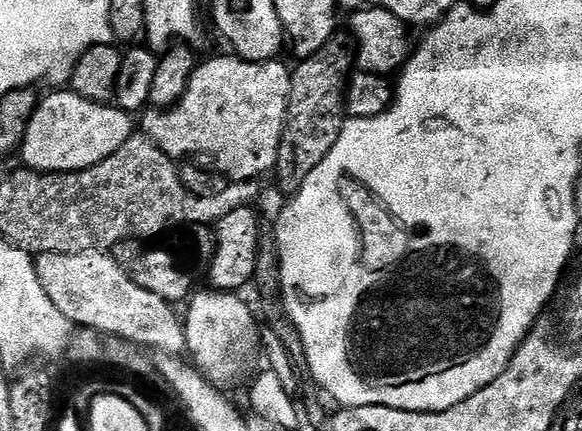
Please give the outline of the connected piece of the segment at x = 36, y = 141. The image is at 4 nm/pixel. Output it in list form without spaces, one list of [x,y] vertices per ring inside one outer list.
[[[51,91],[48,97],[40,100],[25,131],[22,164],[28,169],[38,169],[40,173],[79,173],[109,159],[117,147],[133,136],[131,119],[130,112],[110,104],[87,101],[70,91]]]

